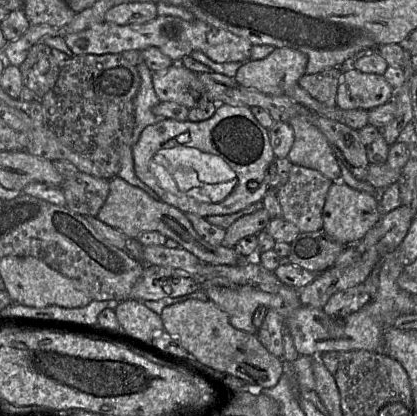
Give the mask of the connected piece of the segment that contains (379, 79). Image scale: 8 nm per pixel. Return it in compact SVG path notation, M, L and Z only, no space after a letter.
M352 66L343 67L336 107L341 110L371 110L393 99L395 89L380 74L363 73Z

